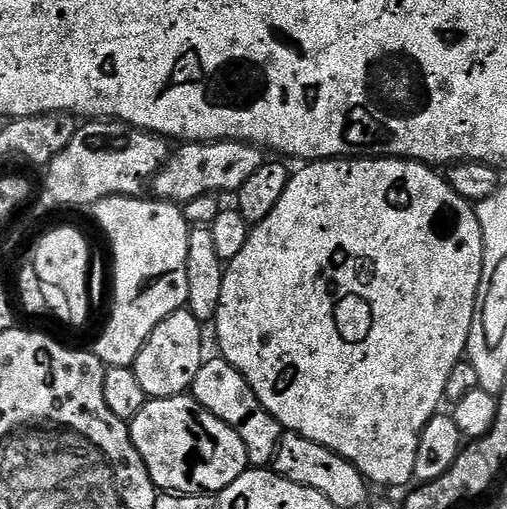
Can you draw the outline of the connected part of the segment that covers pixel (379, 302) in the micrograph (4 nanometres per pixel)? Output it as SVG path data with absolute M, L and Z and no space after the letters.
M336 157L334 161L312 161L299 167L299 170L292 172L287 179L287 186L281 195L281 200L277 202L277 207L261 219L261 223L253 226L249 239L245 239L245 247L237 255L237 259L226 262L223 282L221 283L221 303L215 312L213 328L215 337L219 340L218 352L224 361L228 361L253 387L253 395L261 399L265 411L277 419L284 430L289 433L296 433L313 443L321 443L321 447L331 449L338 457L343 457L349 463L353 463L359 468L360 473L367 478L368 482L379 485L403 485L415 476L415 464L417 463L417 443L425 423L440 412L444 404L445 383L449 383L449 375L453 372L453 367L457 367L459 361L464 360L467 351L467 340L471 334L471 328L477 323L477 310L481 304L479 300L479 288L481 287L481 275L483 274L483 236L481 235L481 223L475 214L475 205L470 201L461 199L457 191L447 181L442 172L436 171L432 166L422 165L419 161L406 161L400 157L360 157L352 159L350 157Z

